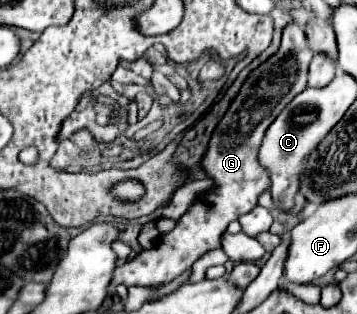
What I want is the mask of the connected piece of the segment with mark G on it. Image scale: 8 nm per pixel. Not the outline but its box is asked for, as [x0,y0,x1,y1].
[111,24,313,288]

